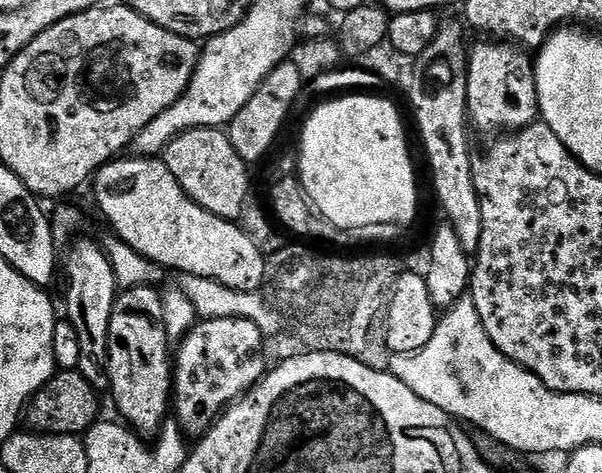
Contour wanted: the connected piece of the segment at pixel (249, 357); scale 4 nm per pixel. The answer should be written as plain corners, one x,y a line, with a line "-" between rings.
219,318
198,320
180,339
173,362
172,409
186,439
197,440
241,397
253,389
267,373
266,335
251,320

